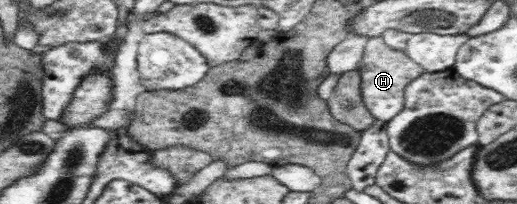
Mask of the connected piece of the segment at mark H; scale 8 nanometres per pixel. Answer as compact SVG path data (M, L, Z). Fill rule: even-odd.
M383 36L370 38L365 45L358 71L362 78L361 92L364 106L376 121L392 120L404 107L404 90L410 81L426 70L412 61L403 50L389 46Z

